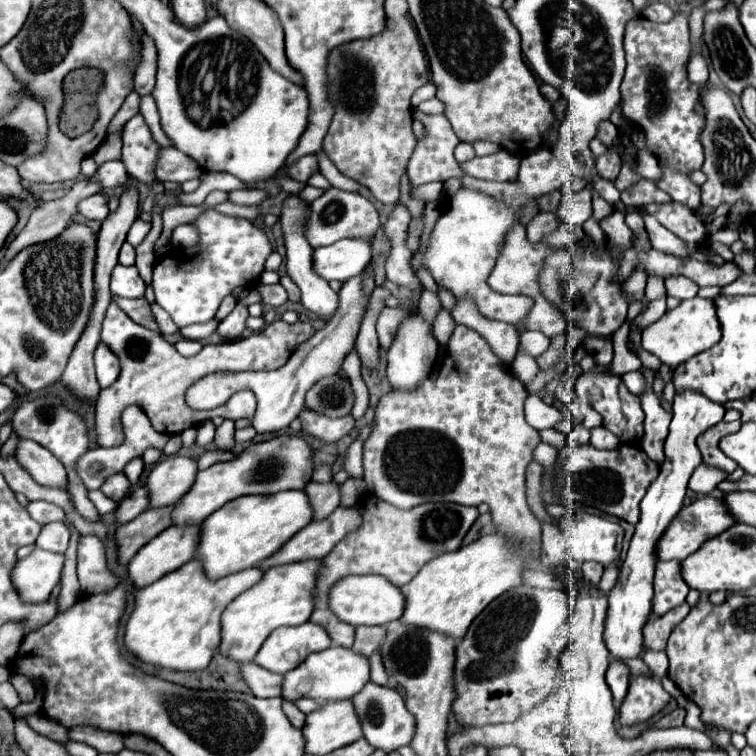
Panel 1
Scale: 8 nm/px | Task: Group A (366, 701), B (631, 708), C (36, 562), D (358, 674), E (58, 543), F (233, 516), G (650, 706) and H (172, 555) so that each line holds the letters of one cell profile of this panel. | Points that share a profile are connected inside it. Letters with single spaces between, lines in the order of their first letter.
A
B G
C
D
E
F
H

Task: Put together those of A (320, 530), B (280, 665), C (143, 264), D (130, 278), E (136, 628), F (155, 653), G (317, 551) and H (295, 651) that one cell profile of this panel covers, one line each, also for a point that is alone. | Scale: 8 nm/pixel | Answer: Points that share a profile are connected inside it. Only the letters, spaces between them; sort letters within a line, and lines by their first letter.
A G
B H
C
D
E F

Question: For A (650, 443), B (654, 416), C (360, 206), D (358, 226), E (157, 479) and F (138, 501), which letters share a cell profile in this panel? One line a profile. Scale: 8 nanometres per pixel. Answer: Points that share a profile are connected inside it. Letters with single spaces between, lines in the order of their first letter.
A B
C D
E
F

